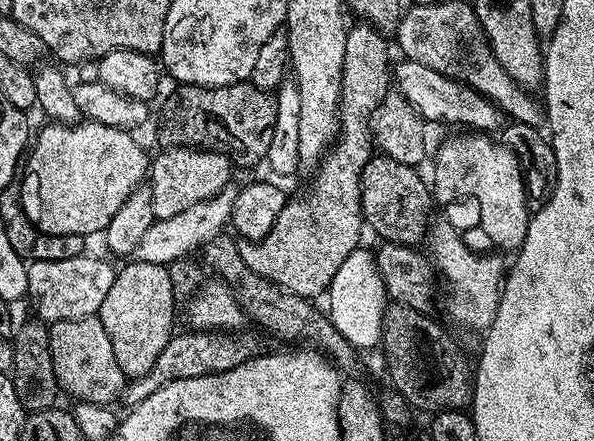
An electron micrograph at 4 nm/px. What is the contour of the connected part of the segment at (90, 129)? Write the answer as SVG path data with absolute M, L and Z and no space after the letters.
M86 119L74 125L47 123L39 138L34 138L21 169L21 211L40 234L48 237L102 234L113 215L121 211L121 203L148 176L149 153L147 157L135 137L126 129Z

